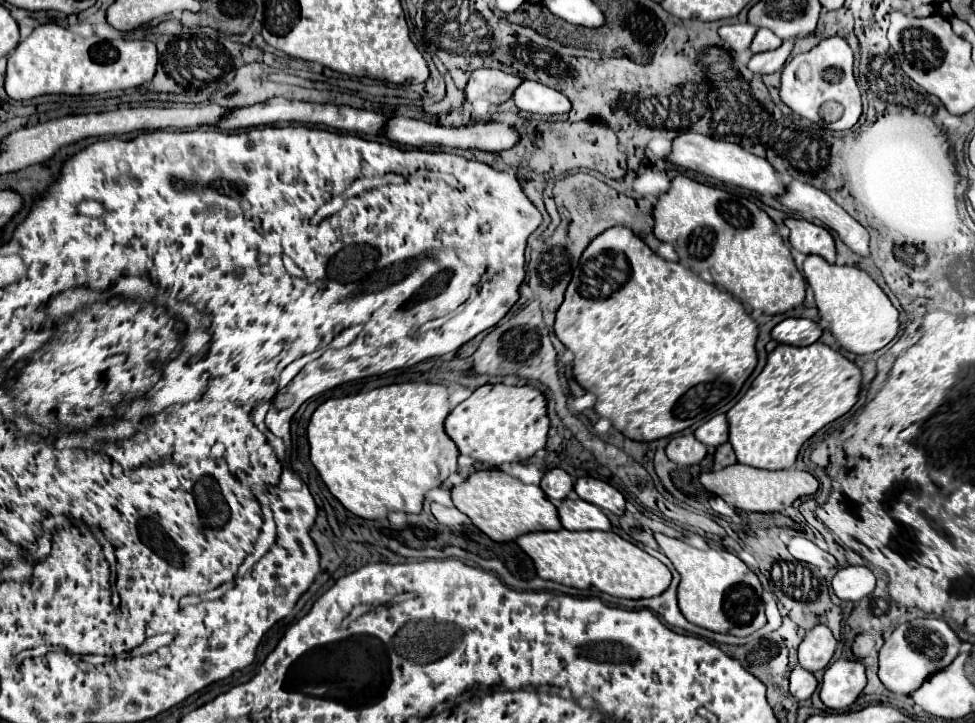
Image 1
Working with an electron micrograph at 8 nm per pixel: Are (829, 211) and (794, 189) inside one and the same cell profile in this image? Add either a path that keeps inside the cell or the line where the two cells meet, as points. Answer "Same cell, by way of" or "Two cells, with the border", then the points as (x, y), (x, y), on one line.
Same cell, by way of (813, 199)

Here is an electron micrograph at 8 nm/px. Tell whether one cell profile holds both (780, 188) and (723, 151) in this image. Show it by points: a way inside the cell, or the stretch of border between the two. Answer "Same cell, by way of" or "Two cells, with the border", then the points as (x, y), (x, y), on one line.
Same cell, by way of (758, 182)

